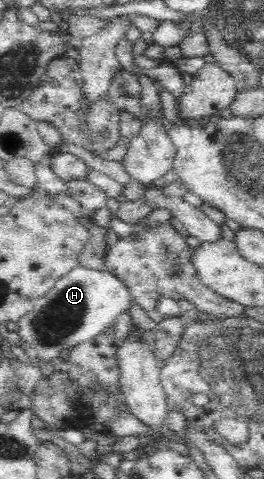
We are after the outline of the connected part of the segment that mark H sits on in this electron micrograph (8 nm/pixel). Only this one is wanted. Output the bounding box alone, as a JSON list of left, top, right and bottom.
[16,264,132,365]

